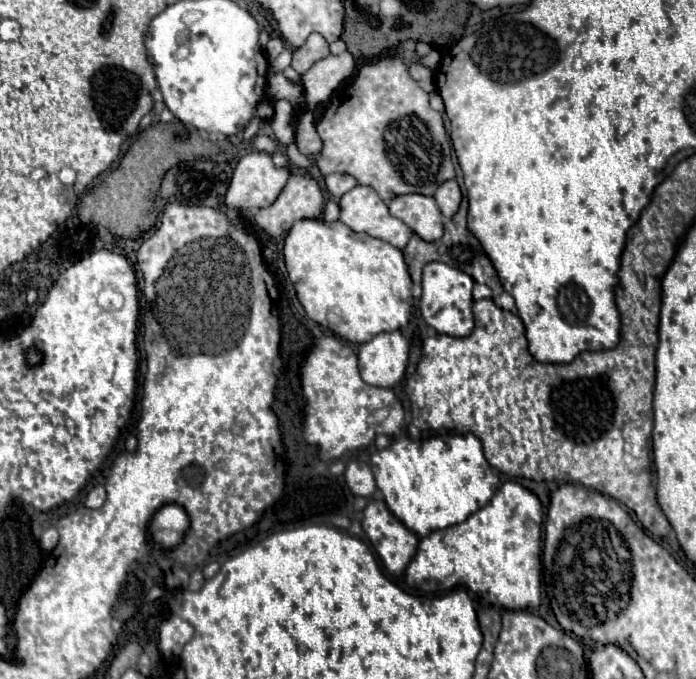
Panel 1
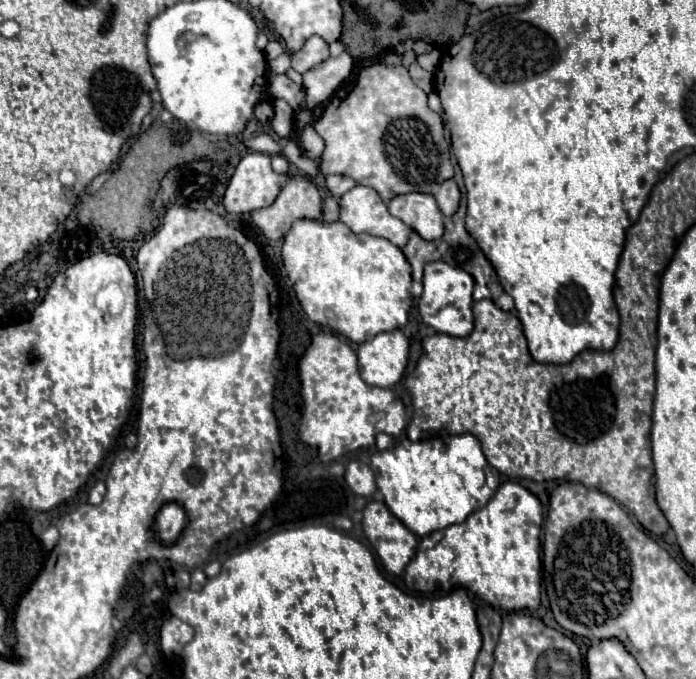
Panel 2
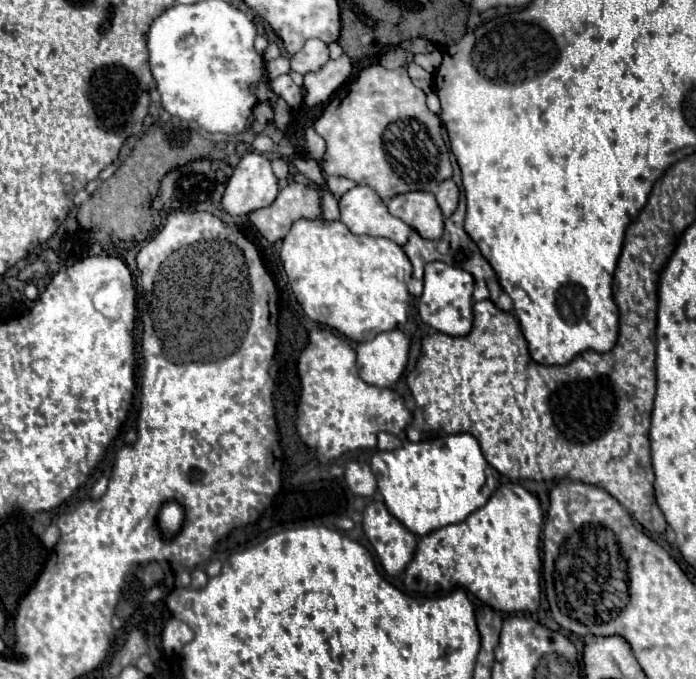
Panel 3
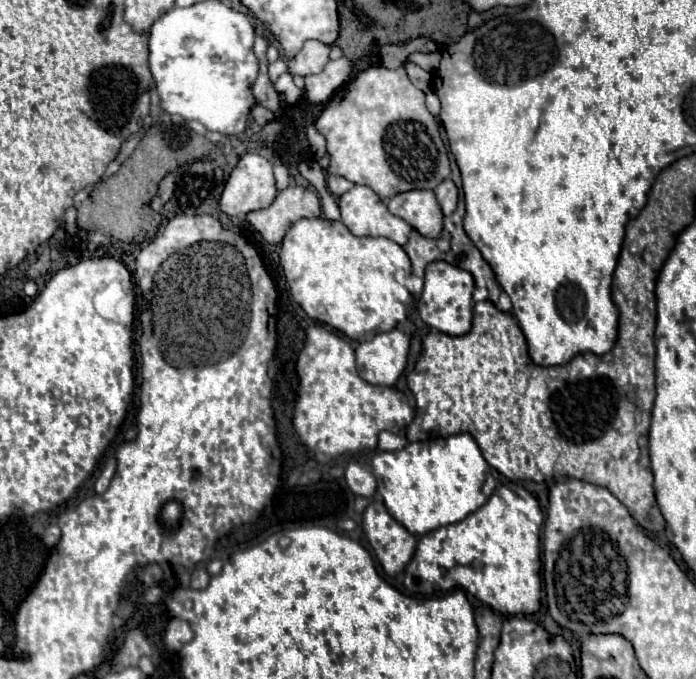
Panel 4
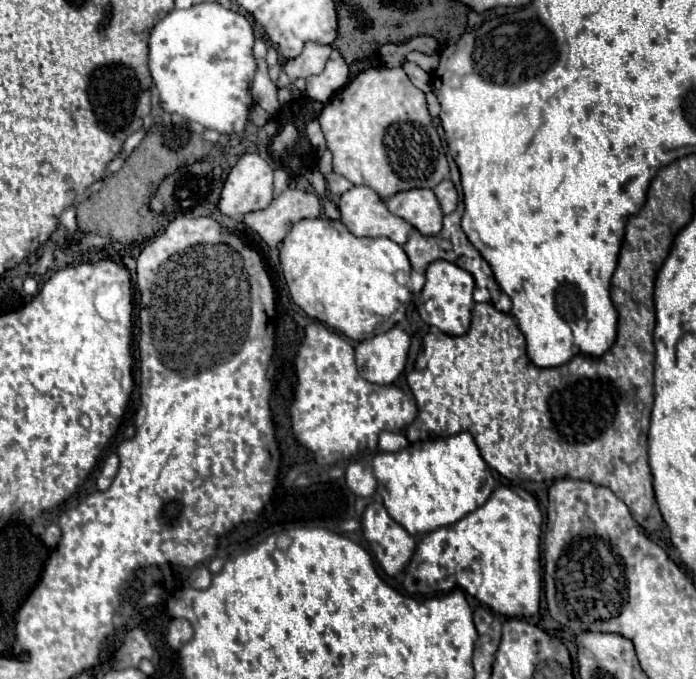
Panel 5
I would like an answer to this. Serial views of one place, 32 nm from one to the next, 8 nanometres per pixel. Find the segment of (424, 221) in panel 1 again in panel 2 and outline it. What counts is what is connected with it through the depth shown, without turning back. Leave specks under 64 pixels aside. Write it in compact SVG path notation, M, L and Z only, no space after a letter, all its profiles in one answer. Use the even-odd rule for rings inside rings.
M410 192L390 200L388 210L424 240L438 240L444 234L444 216L432 194Z

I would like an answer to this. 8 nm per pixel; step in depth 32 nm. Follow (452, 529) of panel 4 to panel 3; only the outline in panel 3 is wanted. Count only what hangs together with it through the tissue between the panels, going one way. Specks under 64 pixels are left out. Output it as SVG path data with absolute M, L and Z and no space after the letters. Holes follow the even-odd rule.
M516 482L502 484L486 506L472 512L464 522L444 526L420 538L414 560L406 566L404 586L414 594L434 594L446 592L454 588L464 588L480 598L484 604L494 610L516 614L516 612L536 612L540 606L540 528L544 514L540 510L540 502L526 488Z

